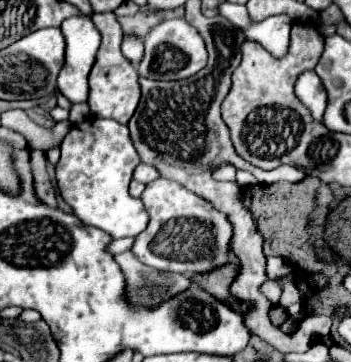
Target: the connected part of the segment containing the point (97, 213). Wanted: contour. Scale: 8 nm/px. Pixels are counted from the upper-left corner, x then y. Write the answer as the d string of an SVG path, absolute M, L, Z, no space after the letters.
M92 116L82 124L74 124L64 138L62 158L56 166L56 182L64 200L84 224L100 228L112 234L112 238L138 236L148 226L148 212L142 200L132 198L128 192L138 164L140 158L132 146L128 126Z

